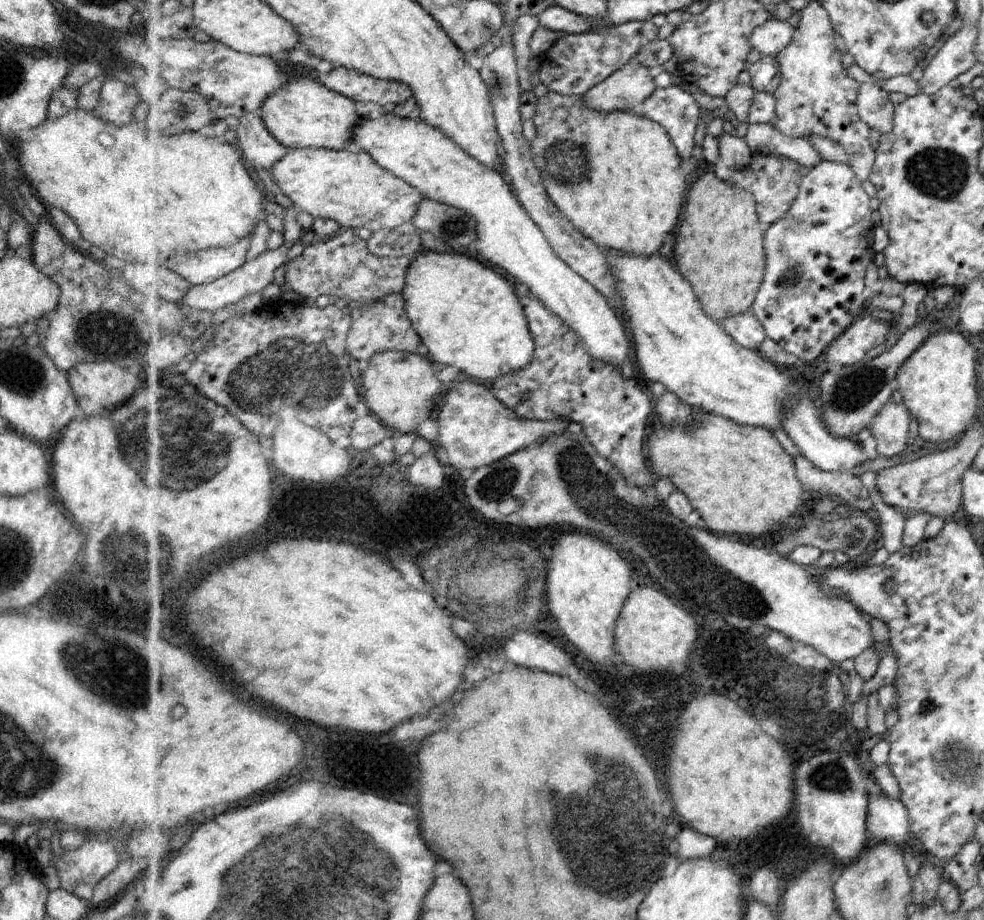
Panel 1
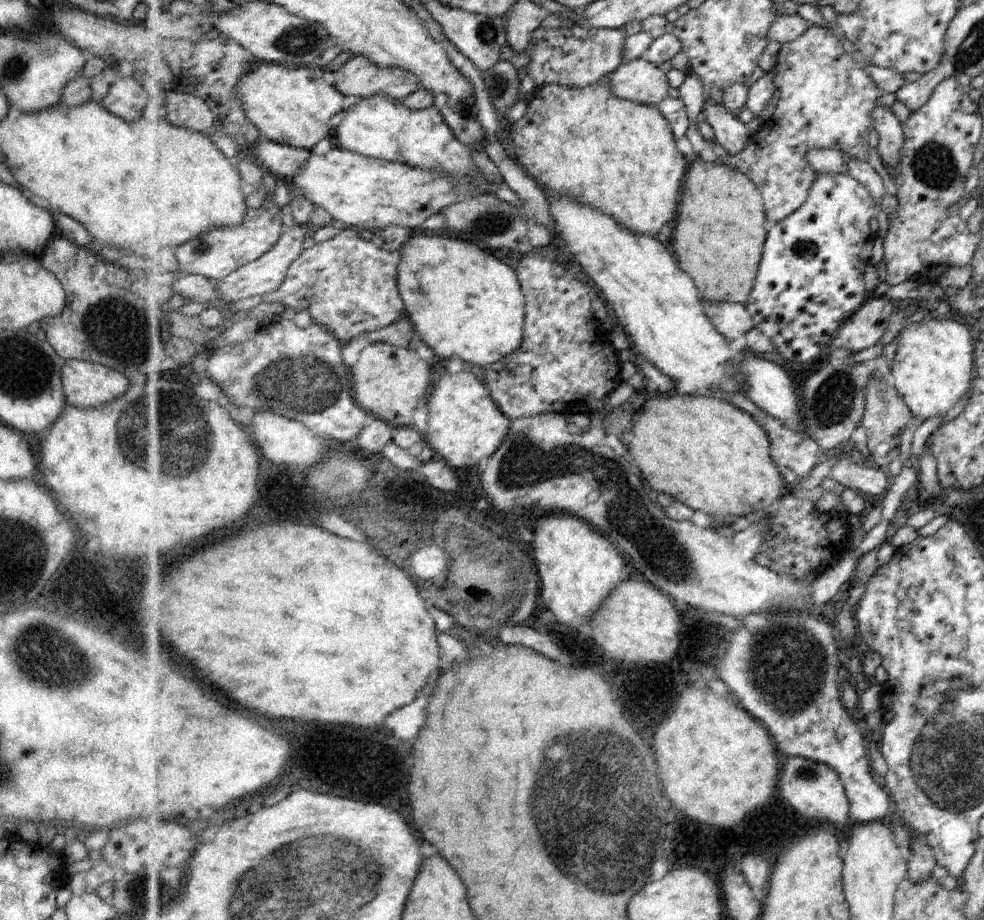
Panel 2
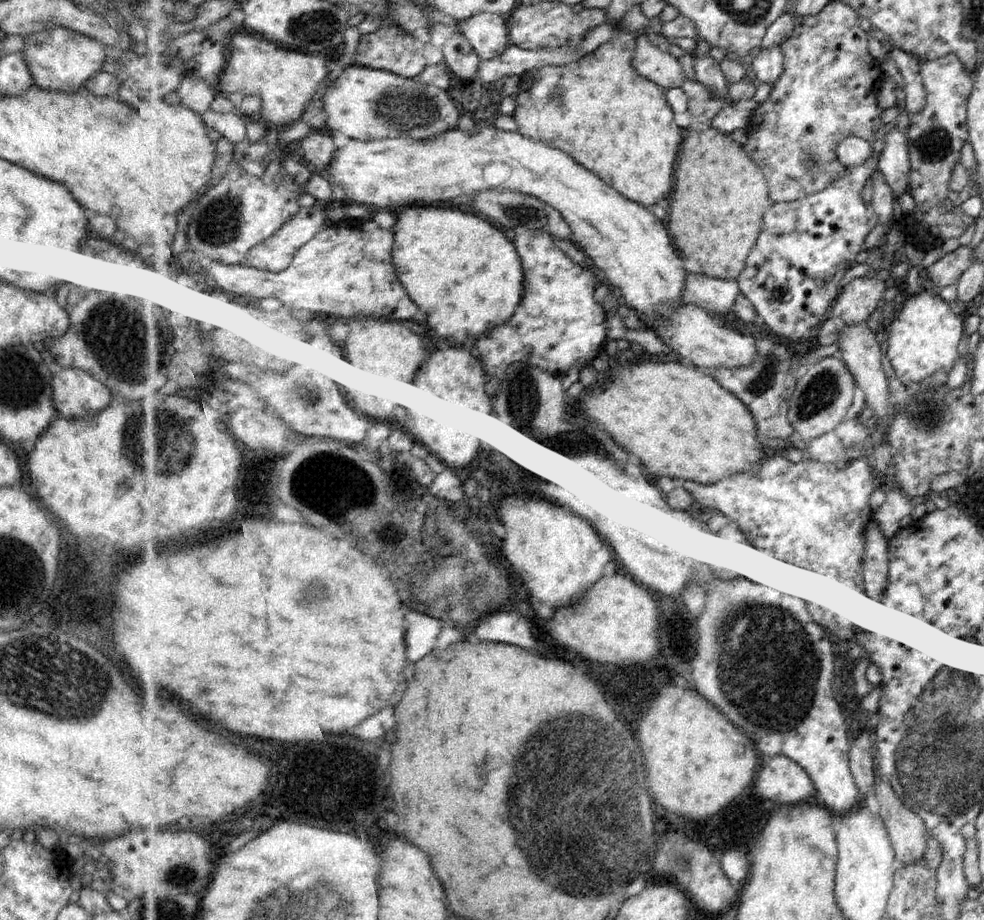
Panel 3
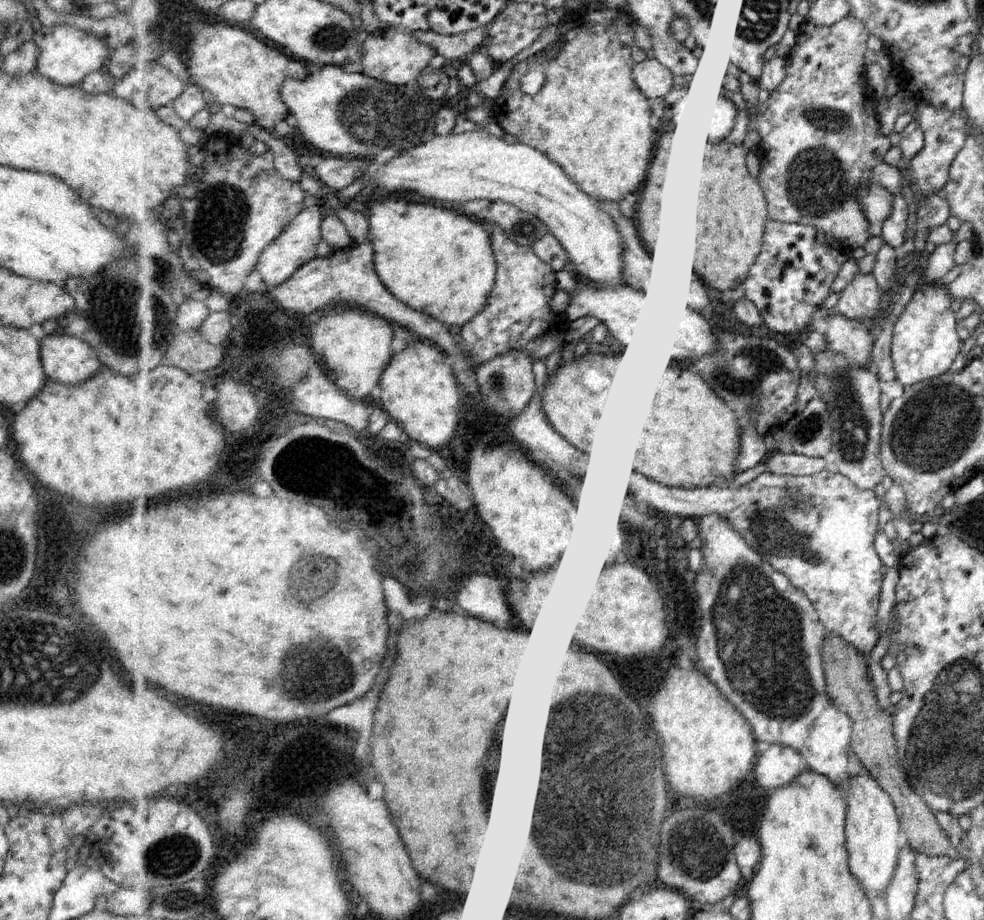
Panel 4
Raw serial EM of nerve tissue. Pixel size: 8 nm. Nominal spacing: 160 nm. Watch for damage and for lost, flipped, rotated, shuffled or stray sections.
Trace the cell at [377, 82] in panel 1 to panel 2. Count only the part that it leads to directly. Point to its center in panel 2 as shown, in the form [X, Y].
[362, 77]

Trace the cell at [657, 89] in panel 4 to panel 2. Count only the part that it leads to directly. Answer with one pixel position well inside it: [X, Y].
[642, 81]

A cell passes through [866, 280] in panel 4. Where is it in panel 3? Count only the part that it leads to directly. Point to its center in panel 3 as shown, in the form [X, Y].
[861, 298]

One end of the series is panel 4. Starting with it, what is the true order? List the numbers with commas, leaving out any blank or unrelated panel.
4, 3, 2, 1

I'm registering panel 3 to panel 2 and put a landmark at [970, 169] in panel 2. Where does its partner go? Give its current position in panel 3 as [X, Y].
[973, 151]

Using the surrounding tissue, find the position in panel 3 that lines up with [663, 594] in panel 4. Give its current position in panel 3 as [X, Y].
[639, 596]

